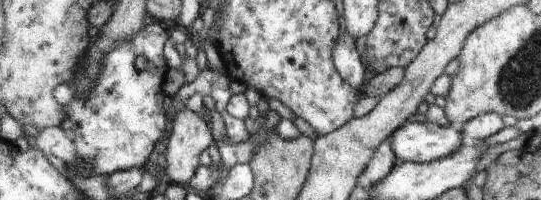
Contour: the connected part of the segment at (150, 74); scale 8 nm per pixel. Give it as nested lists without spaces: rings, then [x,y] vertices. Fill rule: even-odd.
[[[149,18],[145,25],[130,38],[120,41],[109,53],[102,57],[102,67],[97,81],[85,99],[75,98],[65,108],[66,125],[71,140],[78,153],[78,165],[72,169],[77,175],[83,170],[83,175],[108,175],[131,168],[143,168],[147,158],[153,151],[155,144],[167,131],[166,106],[168,97],[163,91],[164,81],[167,79],[168,66],[163,56],[163,46],[170,39],[168,27],[157,20]],[[137,57],[146,57],[149,69],[139,71],[135,67]]]

